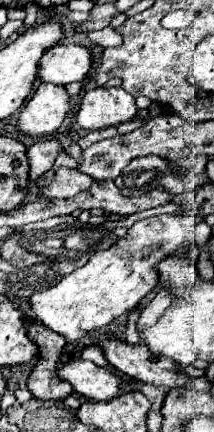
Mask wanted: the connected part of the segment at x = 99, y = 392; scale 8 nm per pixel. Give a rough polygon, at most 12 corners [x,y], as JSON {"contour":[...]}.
{"contour":[[72,360],[56,376],[90,400],[112,400],[122,380],[110,368]]}

